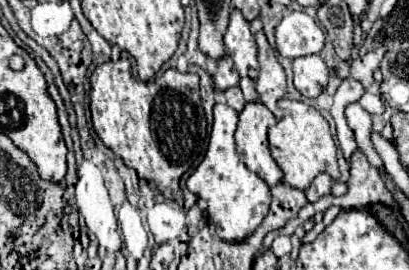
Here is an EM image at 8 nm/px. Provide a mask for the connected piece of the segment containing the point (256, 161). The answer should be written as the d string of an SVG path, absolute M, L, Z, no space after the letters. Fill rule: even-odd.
M261 102L247 104L245 110L239 114L239 126L235 132L237 154L241 162L251 172L261 176L261 180L265 180L269 188L283 180L283 172L271 158L267 142L267 130L275 122L275 116Z

